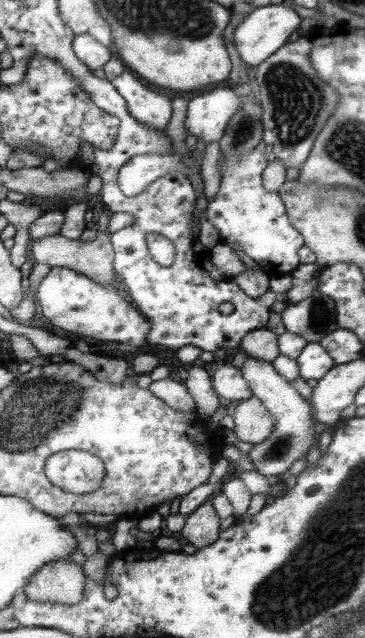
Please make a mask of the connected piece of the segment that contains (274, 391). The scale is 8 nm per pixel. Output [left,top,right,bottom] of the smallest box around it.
[240,357,316,477]

